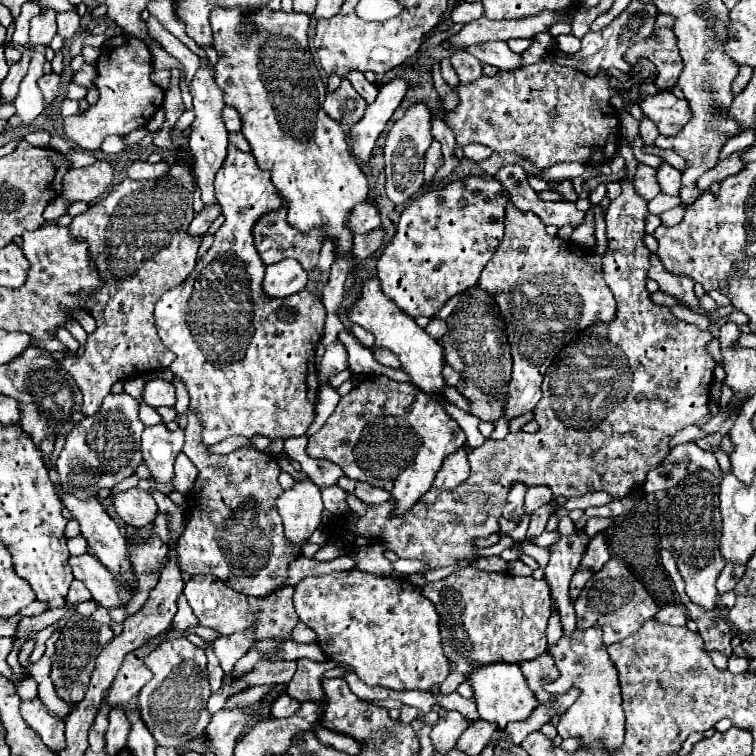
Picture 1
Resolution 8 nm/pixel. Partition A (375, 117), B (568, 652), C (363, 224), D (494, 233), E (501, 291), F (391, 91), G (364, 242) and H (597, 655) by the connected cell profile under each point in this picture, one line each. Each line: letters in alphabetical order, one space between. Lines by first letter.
A F
B H
C
D
E
G

